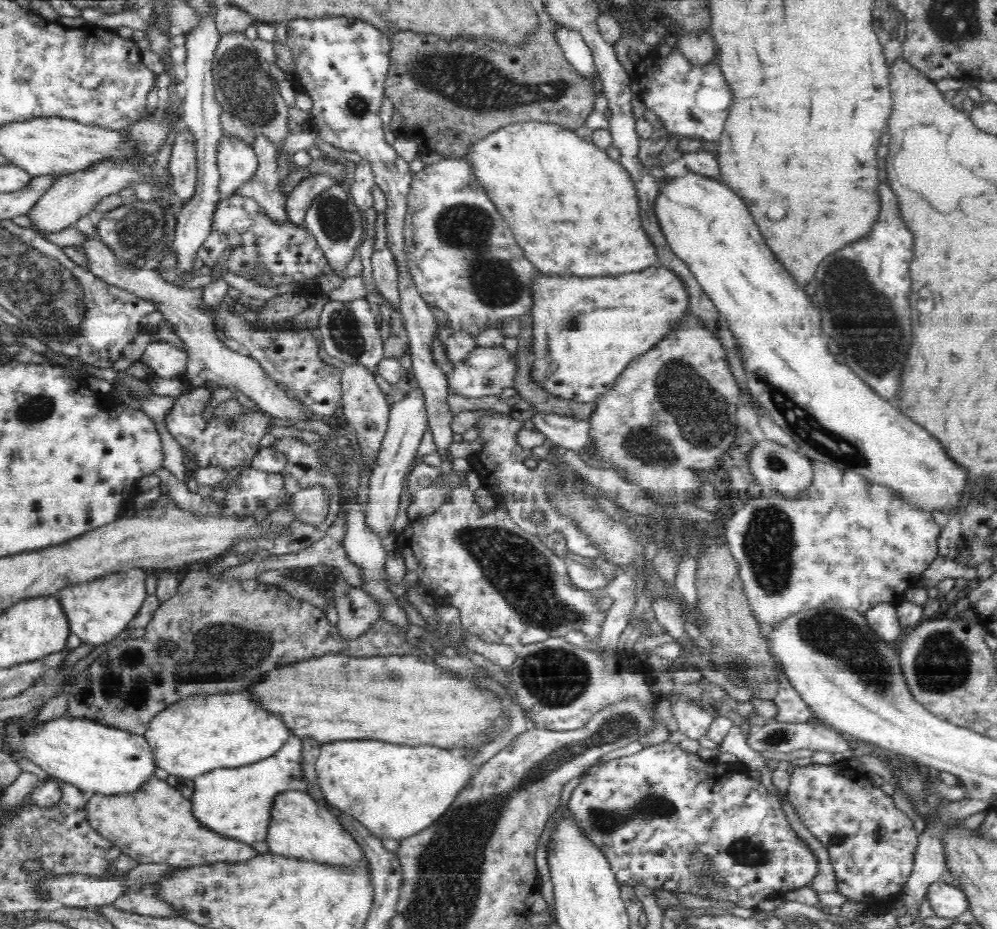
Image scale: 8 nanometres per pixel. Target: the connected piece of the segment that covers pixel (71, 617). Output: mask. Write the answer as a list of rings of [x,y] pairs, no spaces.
[[[133,568],[60,589],[56,596],[68,617],[71,633],[82,640],[83,644],[95,648],[114,640],[121,632],[126,632],[130,620],[134,620],[148,596],[144,580],[146,572],[141,568]]]

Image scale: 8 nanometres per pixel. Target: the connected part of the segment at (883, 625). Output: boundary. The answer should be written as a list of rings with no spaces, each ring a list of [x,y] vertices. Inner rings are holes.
[[[882,602],[872,606],[864,614],[872,632],[888,644],[897,644],[898,639],[901,638],[901,624],[895,608],[892,602]]]

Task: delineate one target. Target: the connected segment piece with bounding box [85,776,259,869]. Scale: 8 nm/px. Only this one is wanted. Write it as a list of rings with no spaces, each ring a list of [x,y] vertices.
[[[156,776],[137,792],[118,796],[90,794],[85,807],[92,828],[120,848],[122,855],[130,857],[135,865],[156,863],[190,869],[215,863],[244,863],[259,855],[251,845],[222,838],[204,828],[192,814],[192,803],[179,789]]]

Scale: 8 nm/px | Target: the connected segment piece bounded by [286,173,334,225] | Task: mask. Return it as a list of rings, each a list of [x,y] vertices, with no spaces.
[[[328,173],[308,175],[297,184],[286,197],[286,213],[292,224],[303,225],[308,205],[330,185],[334,184],[334,177]]]

